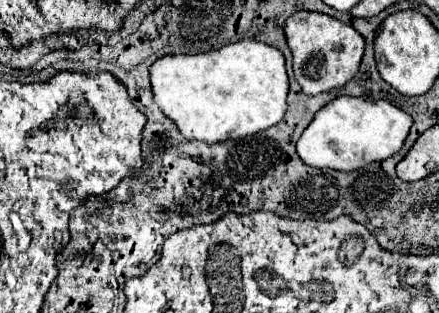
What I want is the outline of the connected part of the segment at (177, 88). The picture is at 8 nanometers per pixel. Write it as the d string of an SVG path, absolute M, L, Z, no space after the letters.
M252 39L236 41L200 55L164 55L150 67L150 83L154 101L162 113L170 117L178 131L190 141L220 143L226 139L240 139L276 125L286 113L288 75L284 69L284 57L276 47Z

